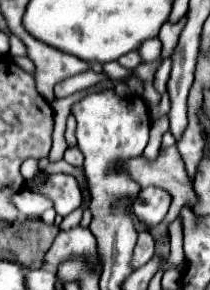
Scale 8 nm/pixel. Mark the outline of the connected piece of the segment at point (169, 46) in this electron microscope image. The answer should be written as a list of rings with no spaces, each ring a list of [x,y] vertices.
[[[185,17],[179,23],[171,23],[171,21],[165,21],[163,23],[163,27],[159,31],[159,39],[165,39],[165,51],[163,51],[161,59],[167,59],[171,55],[171,51],[175,49],[177,39],[179,39],[179,33],[183,29],[183,23],[185,23]]]

